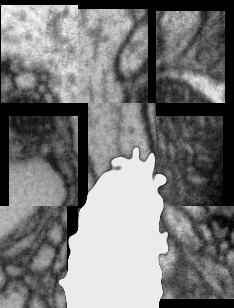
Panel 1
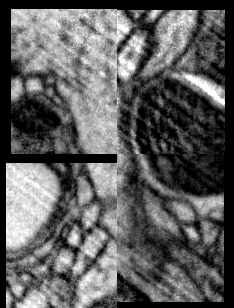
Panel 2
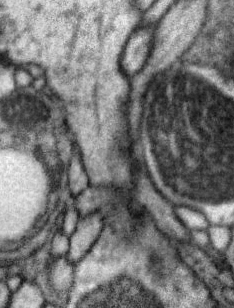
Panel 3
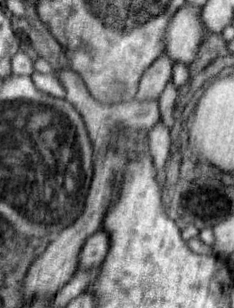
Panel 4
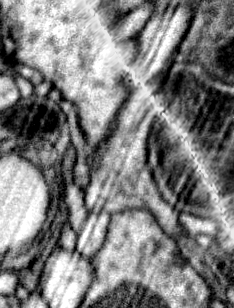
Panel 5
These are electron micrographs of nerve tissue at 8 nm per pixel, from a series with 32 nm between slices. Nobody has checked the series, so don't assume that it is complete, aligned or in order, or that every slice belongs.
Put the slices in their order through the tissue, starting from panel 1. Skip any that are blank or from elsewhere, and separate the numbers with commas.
1, 2, 3, 4, 5

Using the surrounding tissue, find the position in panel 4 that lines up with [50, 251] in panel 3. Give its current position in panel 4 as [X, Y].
[191, 63]

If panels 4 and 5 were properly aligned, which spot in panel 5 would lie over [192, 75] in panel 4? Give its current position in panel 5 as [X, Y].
[54, 246]

